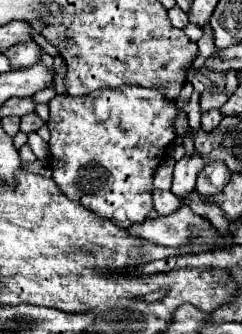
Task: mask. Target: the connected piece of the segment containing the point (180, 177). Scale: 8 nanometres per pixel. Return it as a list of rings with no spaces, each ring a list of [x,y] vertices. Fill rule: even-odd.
[[[192,153],[192,155],[184,155],[180,161],[176,161],[176,169],[174,169],[174,183],[172,183],[172,193],[176,193],[178,197],[188,195],[194,185],[196,185],[196,177],[198,173],[204,169],[204,159],[200,153]]]

